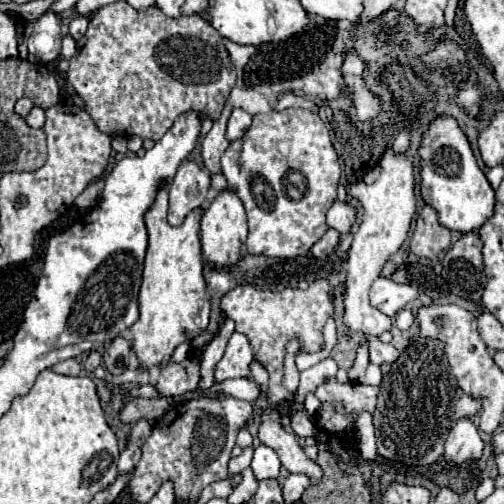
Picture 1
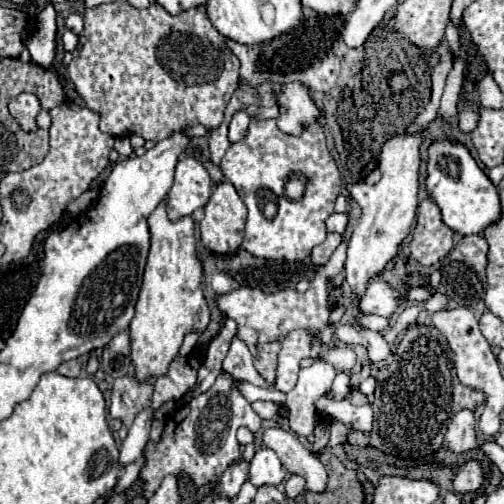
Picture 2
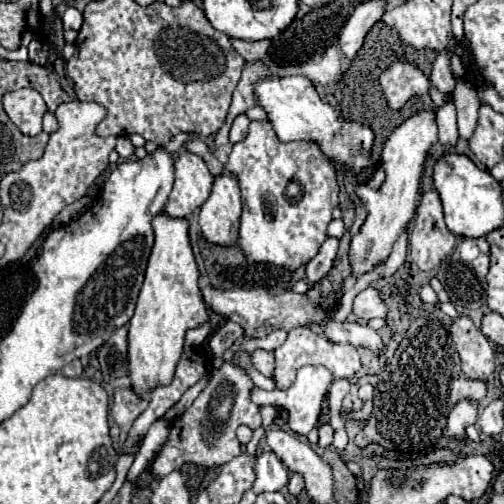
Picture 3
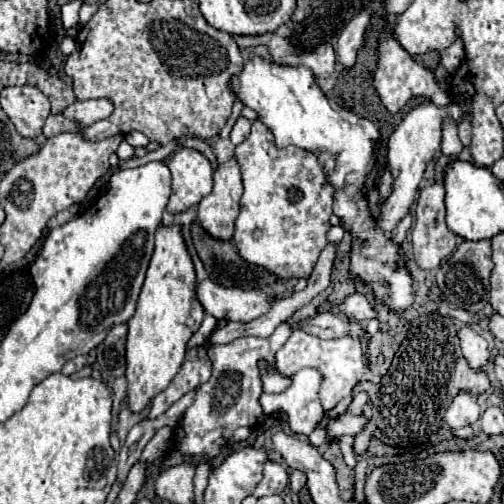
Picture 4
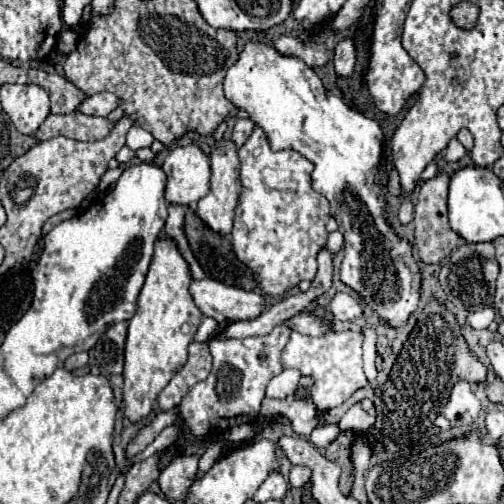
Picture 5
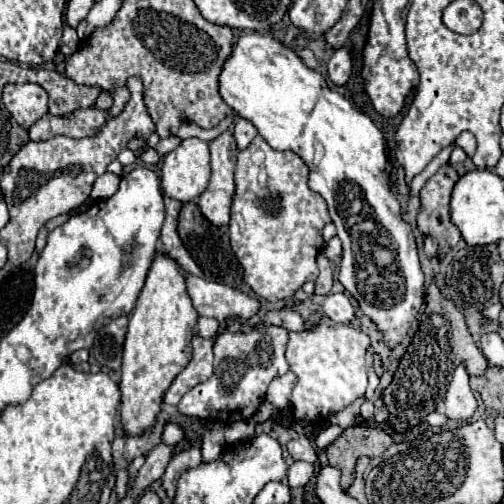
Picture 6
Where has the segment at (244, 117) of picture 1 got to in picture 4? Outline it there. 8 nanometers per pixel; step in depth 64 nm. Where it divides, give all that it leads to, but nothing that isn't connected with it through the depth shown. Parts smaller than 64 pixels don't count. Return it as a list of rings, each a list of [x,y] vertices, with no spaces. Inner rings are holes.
[[[238,118],[238,122],[234,124],[234,128],[232,128],[232,132],[230,132],[230,140],[232,140],[232,144],[238,146],[240,142],[244,142],[244,140],[248,138],[250,126],[252,126],[250,120],[246,120],[246,118]]]

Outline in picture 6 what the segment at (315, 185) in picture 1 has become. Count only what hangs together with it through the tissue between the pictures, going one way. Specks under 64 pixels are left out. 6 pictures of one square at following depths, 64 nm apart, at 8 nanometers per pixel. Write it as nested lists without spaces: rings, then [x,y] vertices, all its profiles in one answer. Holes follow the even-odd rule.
[[[256,136],[246,150],[238,152],[238,164],[234,172],[236,192],[232,200],[228,236],[230,236],[232,252],[244,270],[244,282],[254,290],[254,294],[260,300],[266,300],[266,302],[288,300],[306,282],[316,282],[316,276],[318,276],[316,256],[318,256],[318,250],[322,250],[324,246],[322,228],[330,222],[330,216],[328,216],[324,198],[308,188],[308,172],[310,170],[300,156],[296,156],[294,152],[278,152],[270,148],[262,136]],[[268,196],[280,198],[282,208],[276,214],[272,214],[264,206],[264,200]]]

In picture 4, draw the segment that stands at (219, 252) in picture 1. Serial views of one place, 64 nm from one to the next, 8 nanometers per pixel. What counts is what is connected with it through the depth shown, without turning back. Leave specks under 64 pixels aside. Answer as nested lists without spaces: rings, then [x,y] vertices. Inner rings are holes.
[[[236,158],[214,166],[214,188],[198,204],[198,222],[202,228],[220,240],[230,240],[234,232],[234,220],[240,210],[242,178]]]

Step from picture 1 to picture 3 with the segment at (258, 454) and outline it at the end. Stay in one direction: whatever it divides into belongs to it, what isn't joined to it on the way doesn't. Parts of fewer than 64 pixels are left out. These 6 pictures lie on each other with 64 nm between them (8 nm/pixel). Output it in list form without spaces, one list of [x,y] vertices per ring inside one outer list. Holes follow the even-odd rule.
[[[274,452],[260,454],[256,460],[256,482],[252,490],[260,492],[278,492],[288,484],[288,470]]]

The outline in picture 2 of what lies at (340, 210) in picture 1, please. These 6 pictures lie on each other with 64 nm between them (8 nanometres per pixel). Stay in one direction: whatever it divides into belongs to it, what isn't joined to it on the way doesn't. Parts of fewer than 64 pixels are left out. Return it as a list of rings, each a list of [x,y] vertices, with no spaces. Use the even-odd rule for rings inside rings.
[[[332,214],[328,220],[326,220],[326,228],[328,232],[336,232],[336,234],[344,234],[346,226],[348,226],[348,214]]]

